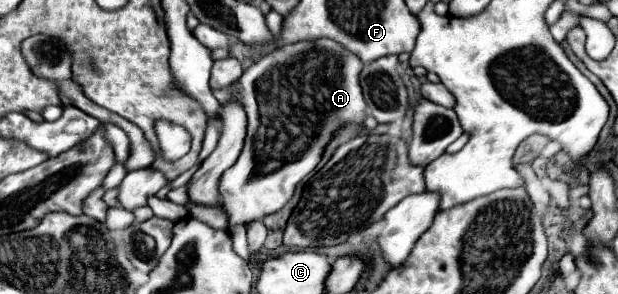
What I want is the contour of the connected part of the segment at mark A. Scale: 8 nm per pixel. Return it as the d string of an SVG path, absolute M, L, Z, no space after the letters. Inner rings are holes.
M321 38L315 42L297 42L277 48L247 68L233 84L213 90L213 96L221 106L233 100L241 102L249 120L245 150L241 152L241 158L235 162L235 166L223 174L219 184L221 208L227 214L229 230L237 224L251 224L265 218L267 214L281 210L291 200L295 186L319 164L323 148L331 140L333 132L347 122L363 122L365 100L359 86L361 68L363 64L357 56L349 54L349 50L343 50L343 46L337 46L337 42Z

